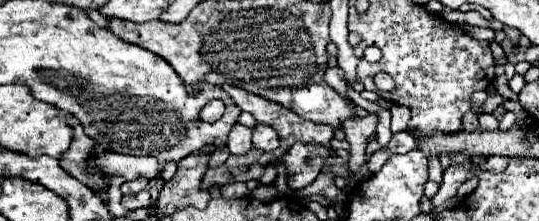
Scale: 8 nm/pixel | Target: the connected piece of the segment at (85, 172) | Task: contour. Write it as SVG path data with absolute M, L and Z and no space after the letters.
M71 119L71 127L75 129L73 143L71 143L69 151L65 151L65 153L61 155L59 163L61 163L61 167L63 167L69 175L73 175L73 177L79 179L81 183L89 185L91 189L99 191L101 199L107 201L107 193L105 193L107 183L105 183L103 175L97 173L95 169L91 169L91 167L87 165L89 157L93 155L95 143L93 143L85 133L83 133L83 127L81 127L81 123L79 123L77 119Z

